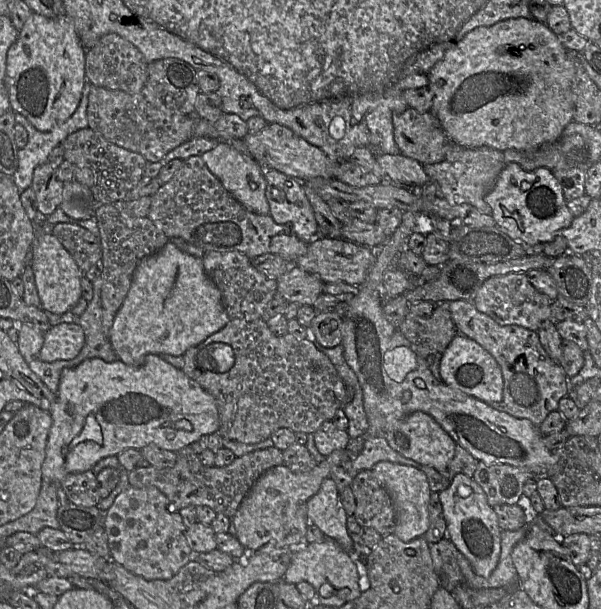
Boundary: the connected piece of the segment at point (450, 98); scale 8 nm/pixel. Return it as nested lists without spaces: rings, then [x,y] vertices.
[[[512,18],[495,23],[488,27],[477,27],[467,33],[461,40],[452,40],[450,46],[428,72],[427,88],[432,94],[432,107],[430,113],[439,121],[452,143],[461,147],[479,148],[490,147],[499,151],[514,149],[517,151],[533,151],[540,146],[557,141],[564,128],[573,120],[576,100],[575,60],[546,24],[535,19]]]

